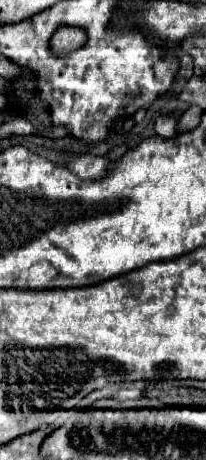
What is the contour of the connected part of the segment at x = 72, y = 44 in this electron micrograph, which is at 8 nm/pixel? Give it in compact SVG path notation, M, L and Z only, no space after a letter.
M60 28L56 36L52 36L52 50L54 52L72 52L84 44L84 32L78 28Z

